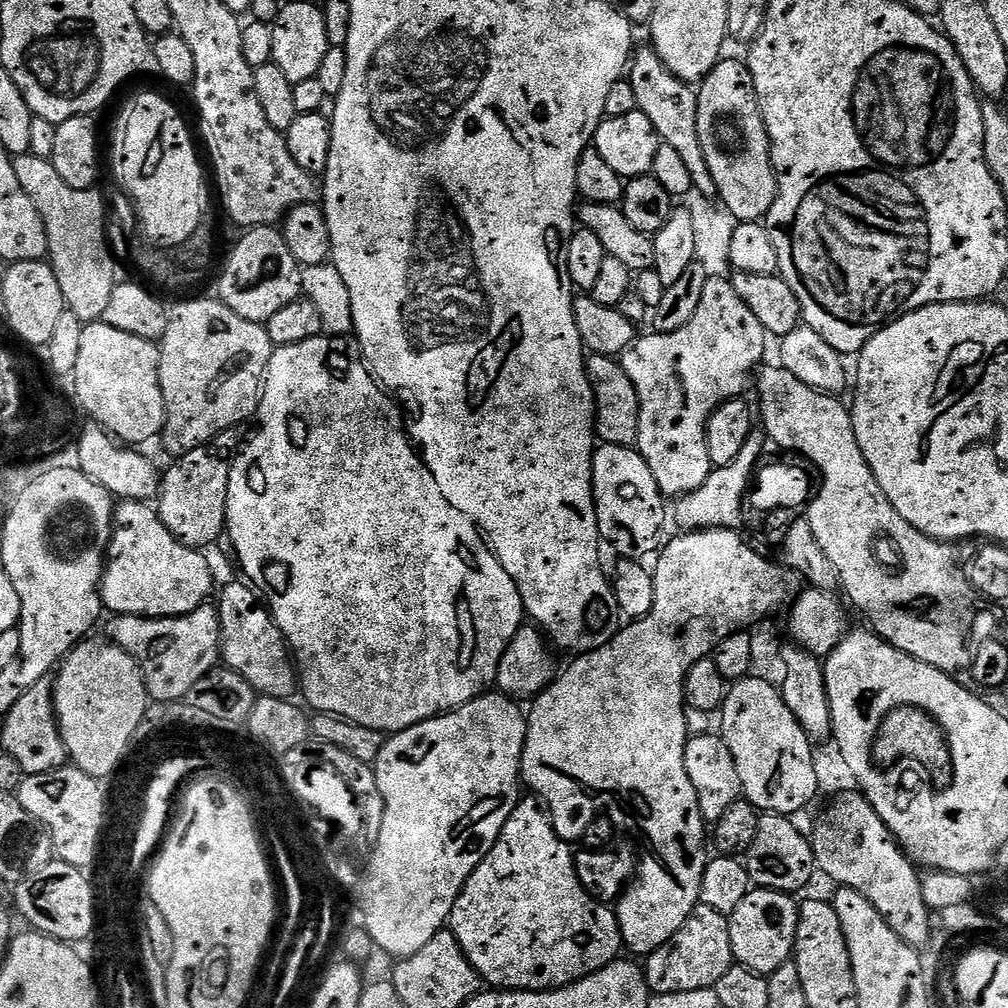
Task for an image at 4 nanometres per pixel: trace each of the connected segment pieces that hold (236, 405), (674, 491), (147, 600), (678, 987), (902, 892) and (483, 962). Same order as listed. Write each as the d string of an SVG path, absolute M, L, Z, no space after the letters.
M219 298L184 300L171 305L166 334L158 341L160 385L164 399L162 441L175 454L183 454L209 444L218 434L243 425L260 411L260 393L274 346L264 324L255 324L230 310Z
M710 278L702 290L702 302L698 302L698 310L694 310L694 318L690 318L682 330L647 335L641 335L622 354L624 369L630 382L634 382L634 390L638 390L640 403L635 447L640 456L646 458L646 466L650 466L650 474L654 474L654 482L658 482L665 497L679 498L698 490L712 473L710 454L706 450L708 420L720 404L745 395L744 387L747 384L749 387L750 377L761 367L766 333L750 306L738 298L731 279Z
M126 500L117 503L114 508L112 540L108 544L104 562L104 575L100 578L100 603L107 611L109 608L109 613L118 616L185 616L190 614L195 608L205 607L207 600L204 599L212 592L212 568L208 565L208 560L204 556L207 555L201 549L186 546L181 540L174 538L174 534L170 534L170 530L166 530L159 511L151 503L143 500Z
M699 903L690 914L690 918L682 922L678 934L674 934L659 950L647 957L644 977L648 979L649 993L657 996L694 990L712 990L715 989L718 978L722 978L722 974L726 974L726 970L730 970L733 963L728 916L718 910L710 910L710 906Z
M859 790L851 791L842 793L821 814L820 821L813 826L812 832L810 831L812 853L816 859L817 869L821 873L825 872L833 880L833 885L858 890L858 894L865 896L874 906L874 910L878 910L878 914L886 918L886 922L892 927L894 934L898 934L898 938L902 938L907 944L913 946L927 945L929 943L927 940L932 936L934 916L922 898L921 873L916 873L917 865L900 847L892 831L882 822L882 818L878 818L867 796Z
M528 794L517 804L514 814L506 822L498 842L486 854L482 864L479 864L470 874L470 878L464 884L456 905L452 908L450 917L450 930L458 938L462 950L469 962L476 967L481 981L485 985L496 990L511 990L514 992L546 992L549 988L564 988L575 980L581 980L583 976L594 974L602 970L606 965L611 964L622 952L622 941L620 939L620 924L614 919L607 903L600 903L595 900L582 886L576 873L576 857L570 849L569 841L563 840L552 825L552 818L548 814L547 807L535 795Z

